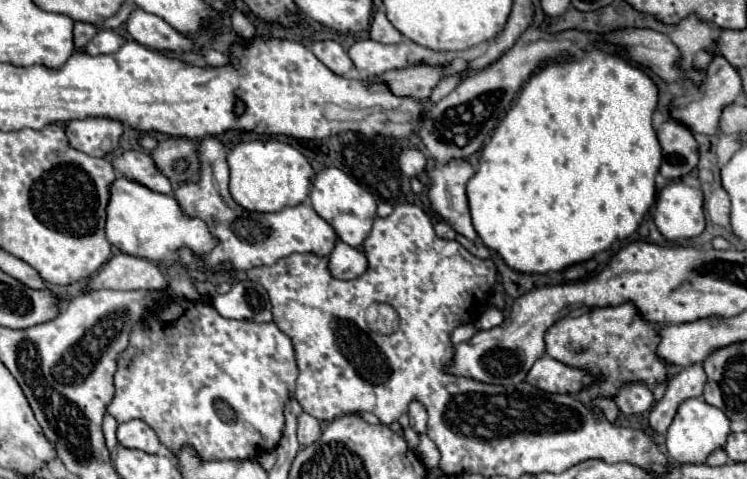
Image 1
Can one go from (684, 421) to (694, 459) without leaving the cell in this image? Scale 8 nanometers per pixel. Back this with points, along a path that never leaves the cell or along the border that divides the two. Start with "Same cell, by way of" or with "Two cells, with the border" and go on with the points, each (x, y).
Same cell, by way of (696, 440)

